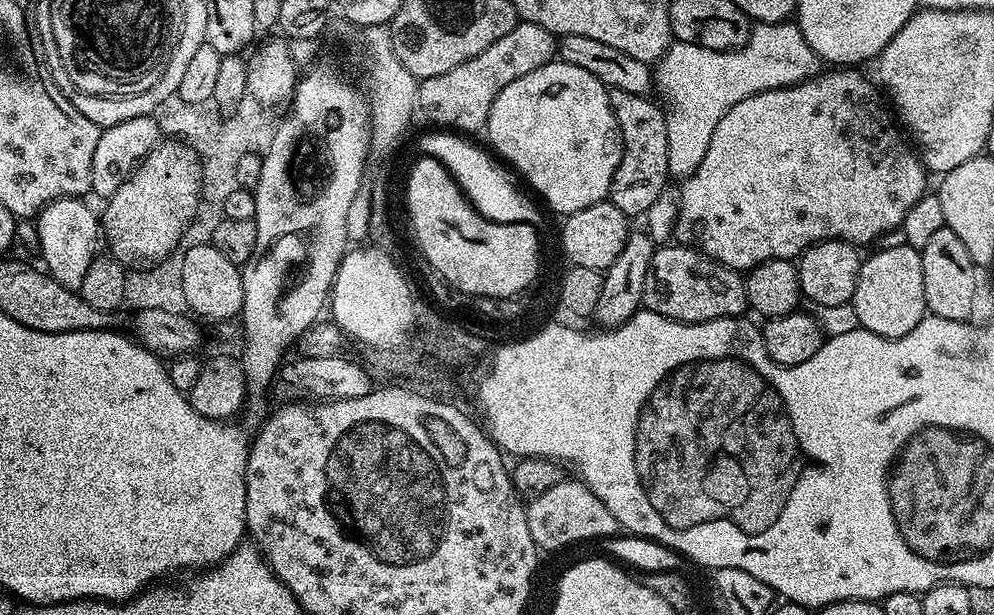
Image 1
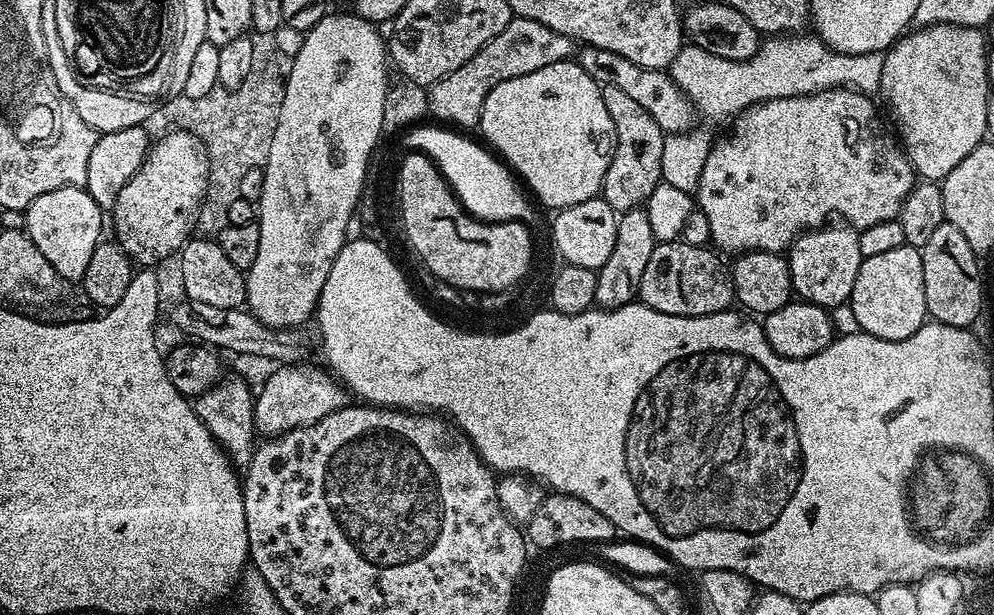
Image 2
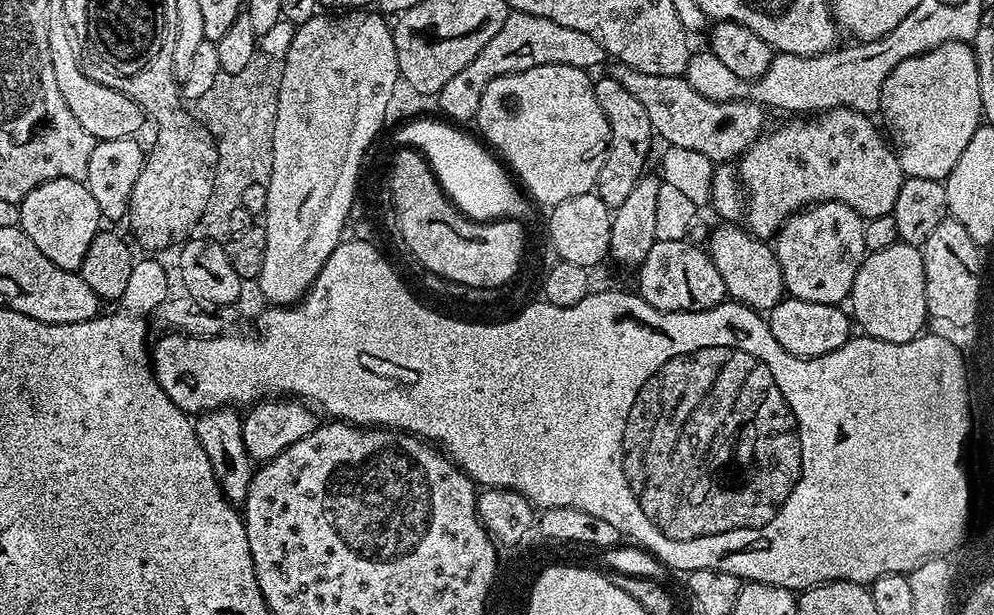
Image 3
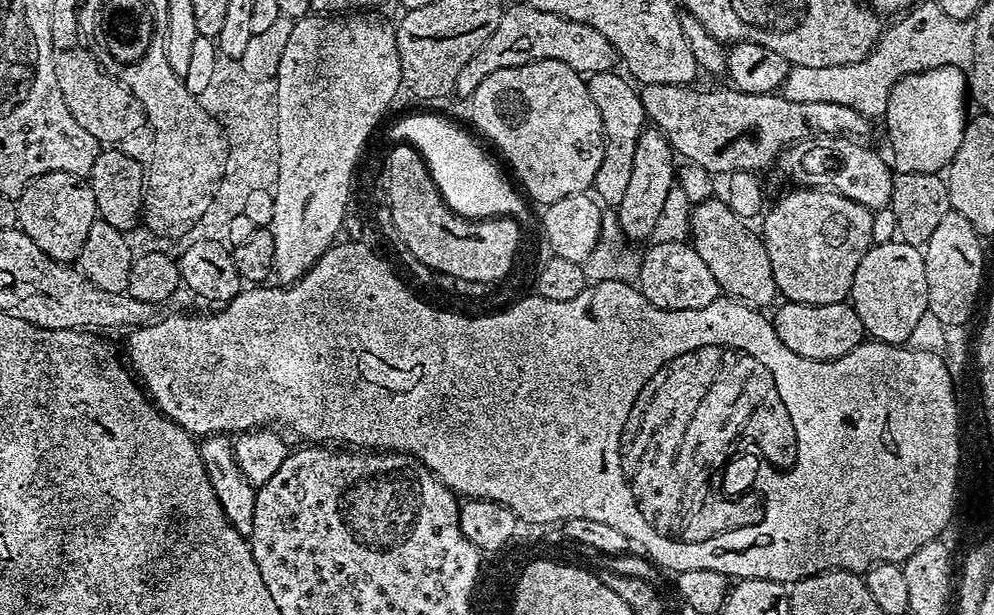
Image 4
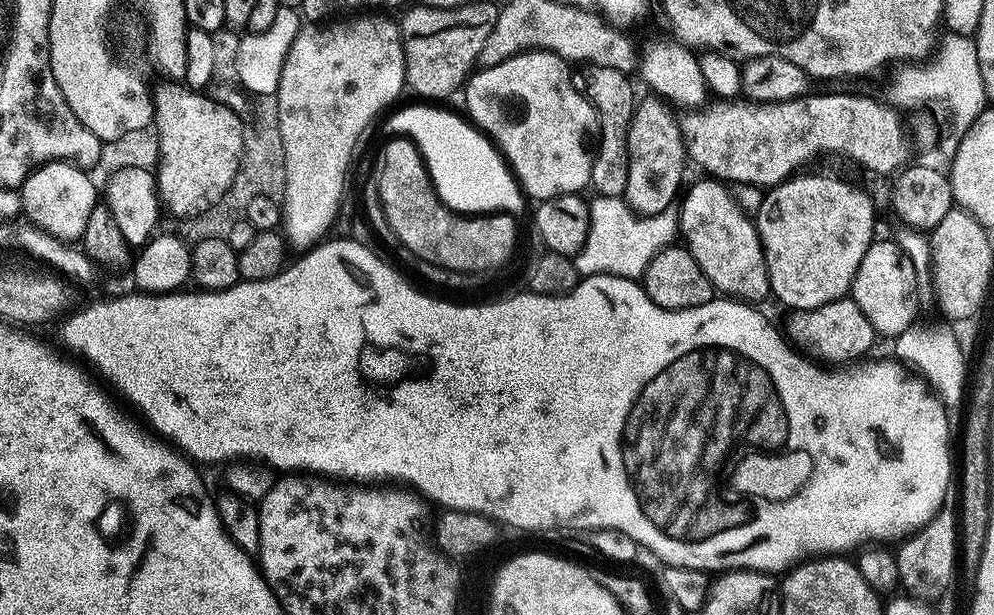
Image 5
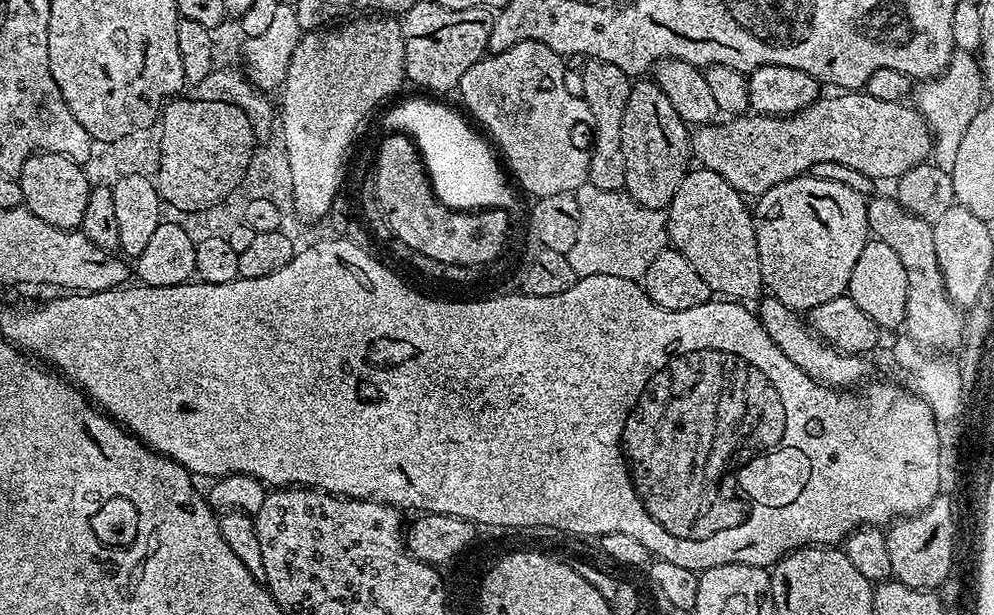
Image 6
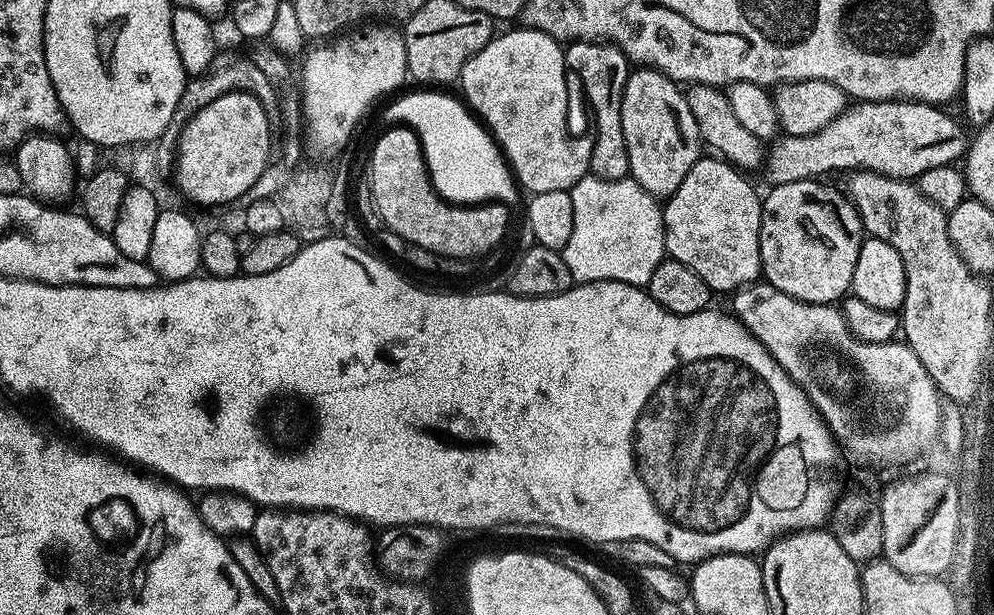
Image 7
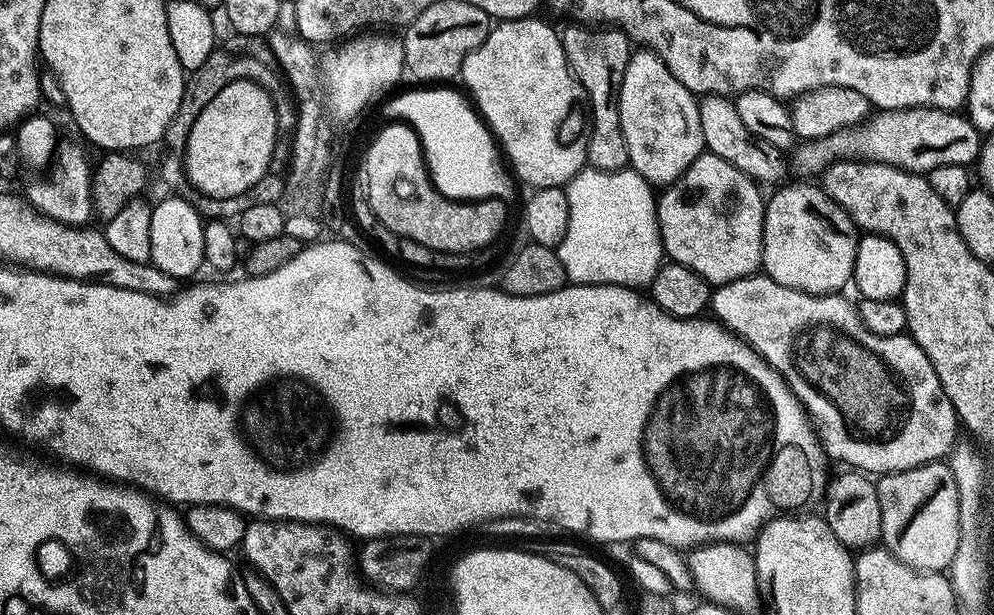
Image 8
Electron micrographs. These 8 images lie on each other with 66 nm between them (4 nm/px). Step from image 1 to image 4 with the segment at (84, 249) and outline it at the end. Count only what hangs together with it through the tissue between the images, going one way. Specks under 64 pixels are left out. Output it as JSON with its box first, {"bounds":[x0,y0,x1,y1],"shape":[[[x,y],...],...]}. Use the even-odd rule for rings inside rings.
{"bounds":[16,172,97,263],"shape":[[[51,172],[40,175],[28,184],[16,201],[17,225],[40,250],[48,257],[64,263],[79,259],[89,228],[97,219],[96,203],[89,183],[65,172]]]}

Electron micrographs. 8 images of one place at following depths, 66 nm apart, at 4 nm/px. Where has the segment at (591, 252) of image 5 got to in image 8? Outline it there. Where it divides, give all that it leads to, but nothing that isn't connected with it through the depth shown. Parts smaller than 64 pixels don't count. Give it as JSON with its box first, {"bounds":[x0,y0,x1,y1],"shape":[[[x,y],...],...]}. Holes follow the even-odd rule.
{"bounds":[558,166,666,290],"shape":[[[585,166],[566,185],[566,191],[570,202],[570,226],[558,251],[569,281],[572,284],[617,284],[637,290],[643,289],[643,284],[644,287],[651,285],[666,256],[664,243],[660,240],[660,227],[656,217],[658,196],[653,185],[647,184],[631,167],[620,172],[603,172]]]}

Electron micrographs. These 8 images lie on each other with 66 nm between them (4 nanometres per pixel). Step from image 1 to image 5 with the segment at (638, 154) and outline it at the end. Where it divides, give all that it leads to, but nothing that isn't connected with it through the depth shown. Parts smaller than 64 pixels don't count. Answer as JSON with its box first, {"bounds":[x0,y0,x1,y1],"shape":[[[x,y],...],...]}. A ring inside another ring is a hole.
{"bounds":[586,68,638,197],"shape":[[[592,68],[589,71],[588,88],[586,95],[588,101],[594,106],[598,121],[598,137],[600,136],[600,149],[595,149],[592,157],[592,183],[591,191],[596,196],[623,197],[628,177],[628,131],[632,116],[636,113],[638,95],[632,89],[629,73],[609,68]]]}

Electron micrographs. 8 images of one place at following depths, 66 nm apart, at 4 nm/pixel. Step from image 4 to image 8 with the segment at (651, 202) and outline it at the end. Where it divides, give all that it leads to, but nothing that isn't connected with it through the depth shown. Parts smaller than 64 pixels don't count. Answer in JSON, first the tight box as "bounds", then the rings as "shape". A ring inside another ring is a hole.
{"bounds":[620,51,705,186],"shape":[[[633,51],[620,87],[620,121],[632,171],[653,186],[676,183],[705,151],[699,109],[697,97],[670,74],[655,53]]]}

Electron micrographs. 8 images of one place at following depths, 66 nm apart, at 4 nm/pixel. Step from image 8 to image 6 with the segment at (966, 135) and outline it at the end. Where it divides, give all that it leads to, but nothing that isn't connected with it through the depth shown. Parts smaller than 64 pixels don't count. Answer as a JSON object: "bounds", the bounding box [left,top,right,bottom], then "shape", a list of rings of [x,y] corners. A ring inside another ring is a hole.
{"bounds":[690,90,934,198],"shape":[[[844,90],[840,96],[829,100],[818,98],[809,108],[793,112],[790,116],[767,116],[765,114],[736,114],[729,124],[713,122],[693,127],[690,132],[690,152],[700,159],[703,167],[722,174],[745,197],[758,198],[766,190],[796,176],[811,173],[815,164],[841,164],[853,168],[872,180],[895,181],[896,177],[906,174],[914,166],[925,163],[934,152],[934,132],[912,108],[899,104],[896,100],[883,100],[871,96],[868,90]]]}

